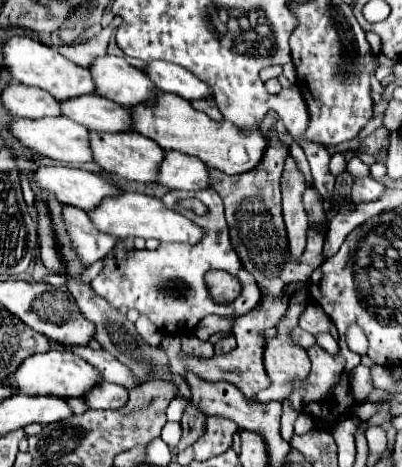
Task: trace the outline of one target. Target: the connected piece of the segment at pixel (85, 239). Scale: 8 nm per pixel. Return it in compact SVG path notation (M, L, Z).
M63 205L63 221L71 237L71 243L75 247L75 255L85 267L103 259L117 243L117 237L97 231L97 227L89 221L83 209L77 209L73 205Z

